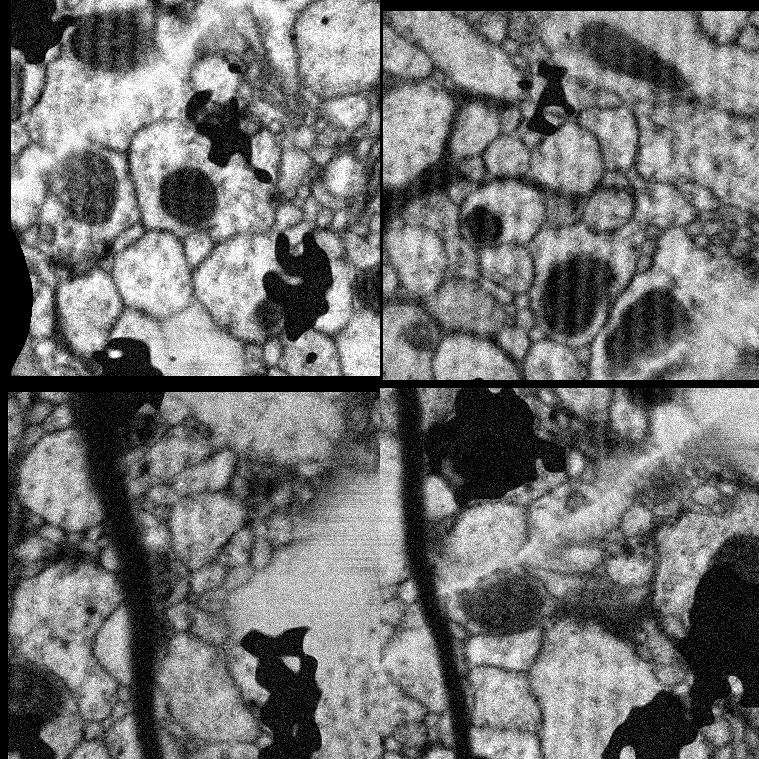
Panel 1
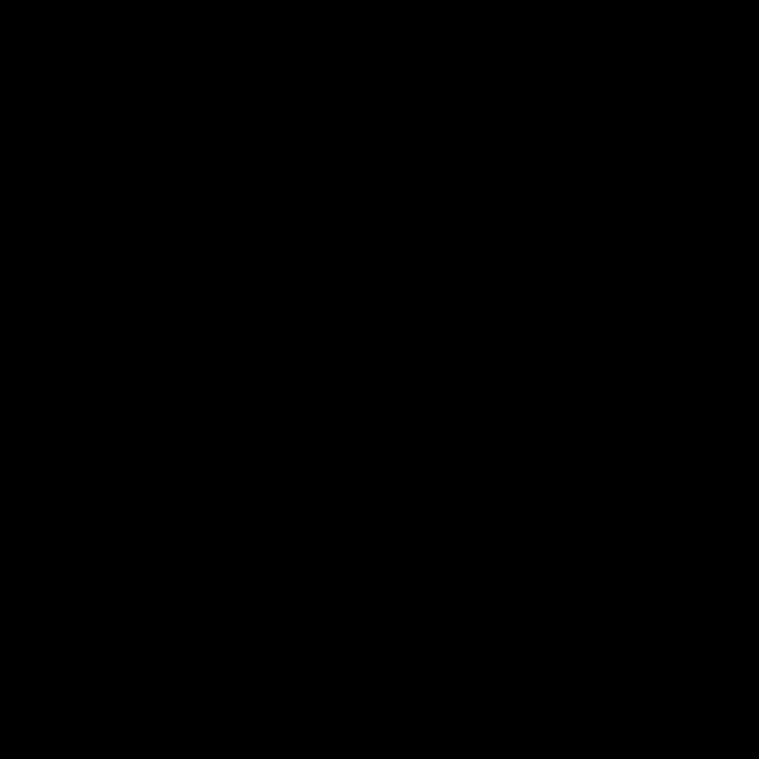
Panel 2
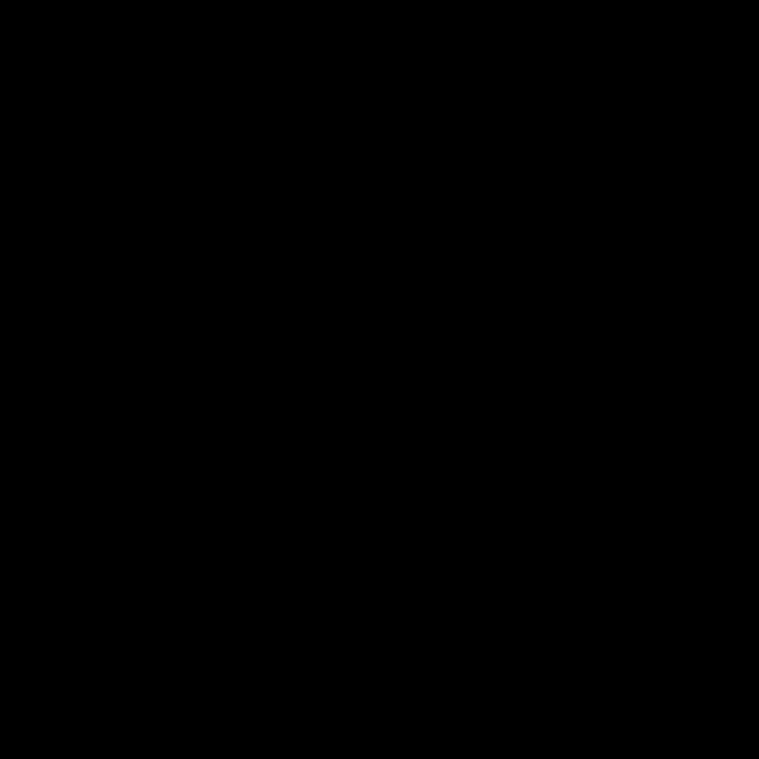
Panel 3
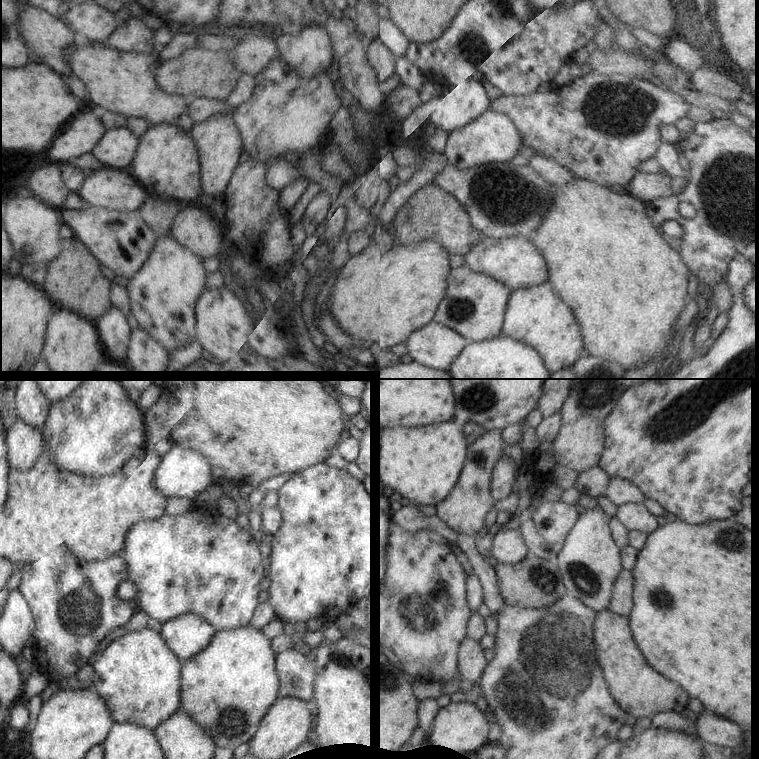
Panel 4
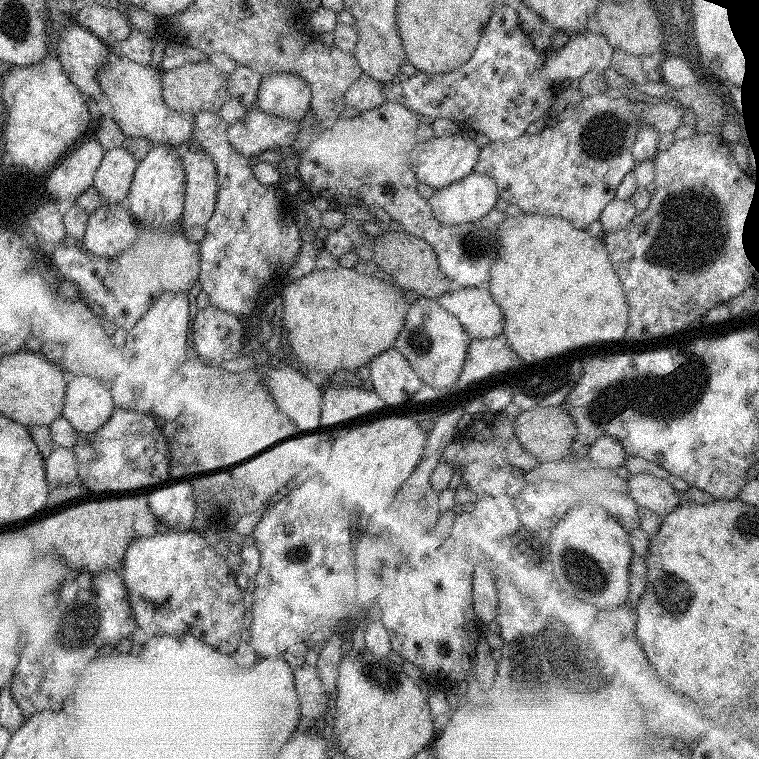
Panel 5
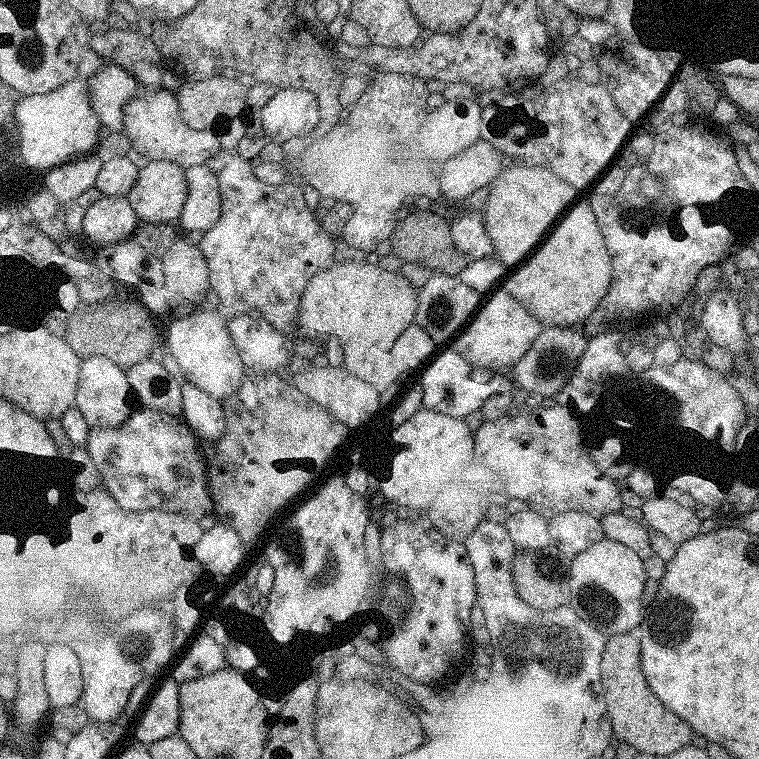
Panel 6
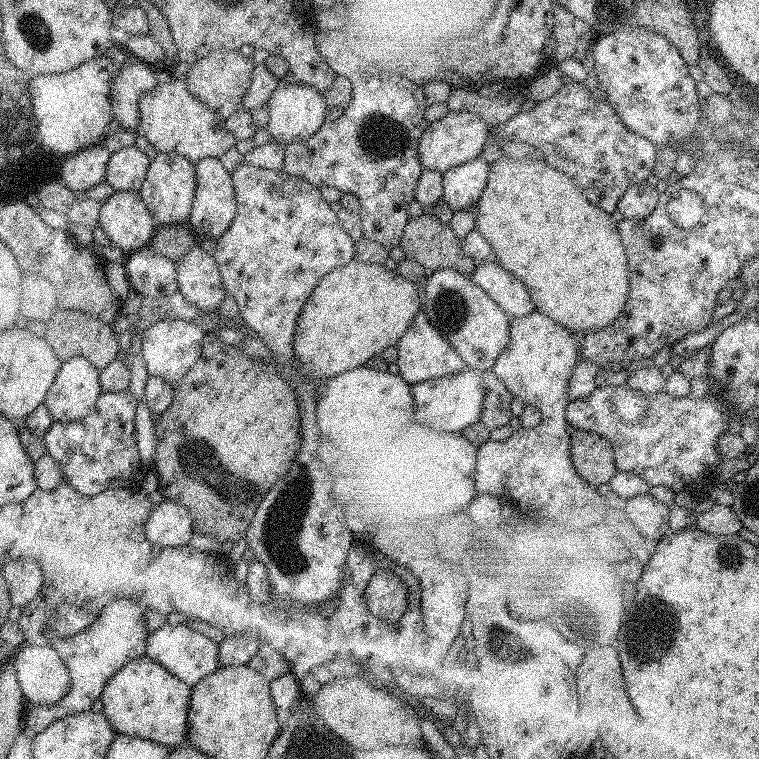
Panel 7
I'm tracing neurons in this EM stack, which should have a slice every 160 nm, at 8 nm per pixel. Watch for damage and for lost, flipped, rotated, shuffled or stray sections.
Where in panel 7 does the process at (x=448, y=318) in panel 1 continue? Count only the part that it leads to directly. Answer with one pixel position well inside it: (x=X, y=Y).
(x=69, y=333)

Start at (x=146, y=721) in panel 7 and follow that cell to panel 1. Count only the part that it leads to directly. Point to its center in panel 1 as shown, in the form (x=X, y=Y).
(x=153, y=277)

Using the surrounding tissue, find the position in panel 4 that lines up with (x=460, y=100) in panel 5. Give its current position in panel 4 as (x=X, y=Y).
(x=447, y=67)

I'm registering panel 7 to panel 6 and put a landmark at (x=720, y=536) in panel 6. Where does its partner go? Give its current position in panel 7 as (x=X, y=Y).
(x=686, y=534)

